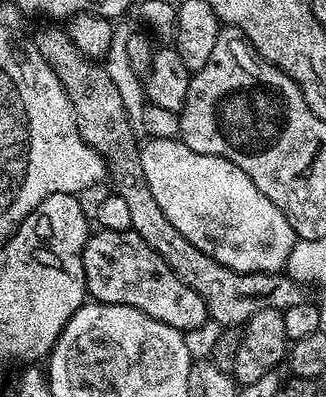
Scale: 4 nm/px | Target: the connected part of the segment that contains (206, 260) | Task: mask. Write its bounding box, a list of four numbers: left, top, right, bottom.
[32,25,307,329]

